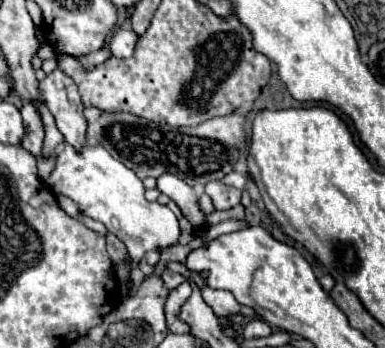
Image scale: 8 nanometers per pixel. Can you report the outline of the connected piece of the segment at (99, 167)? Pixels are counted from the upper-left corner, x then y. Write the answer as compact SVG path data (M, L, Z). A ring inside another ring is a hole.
M61 145L57 151L57 165L45 185L55 195L65 195L77 203L81 213L101 221L109 233L117 235L131 257L131 281L143 281L145 275L138 270L138 263L147 251L159 251L179 245L181 227L175 213L157 201L145 199L143 181L129 171L121 161L113 159L103 147L85 147L81 153L69 145Z

